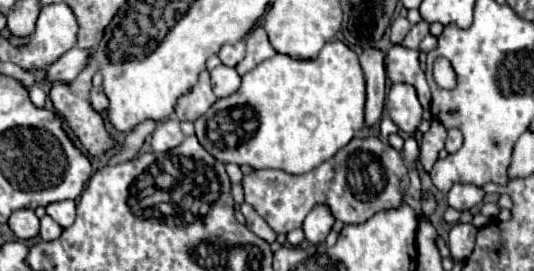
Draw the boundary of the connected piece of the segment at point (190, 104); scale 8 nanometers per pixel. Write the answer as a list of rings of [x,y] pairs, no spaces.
[[[204,70],[200,76],[198,76],[198,84],[182,94],[176,102],[176,114],[180,120],[198,120],[202,114],[206,114],[206,110],[216,102],[218,98],[214,96],[212,92],[212,84],[210,84],[210,74],[208,70]]]

